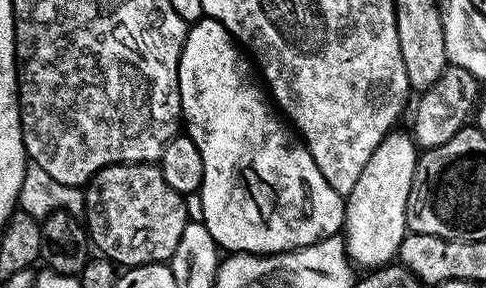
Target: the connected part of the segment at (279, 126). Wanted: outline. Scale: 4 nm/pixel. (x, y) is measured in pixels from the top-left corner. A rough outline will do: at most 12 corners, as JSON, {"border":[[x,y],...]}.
{"border":[[201,18],[180,110],[203,223],[232,254],[295,252],[346,200]]}

